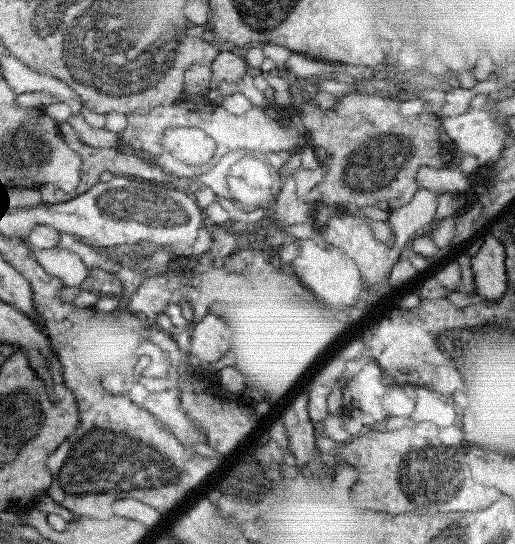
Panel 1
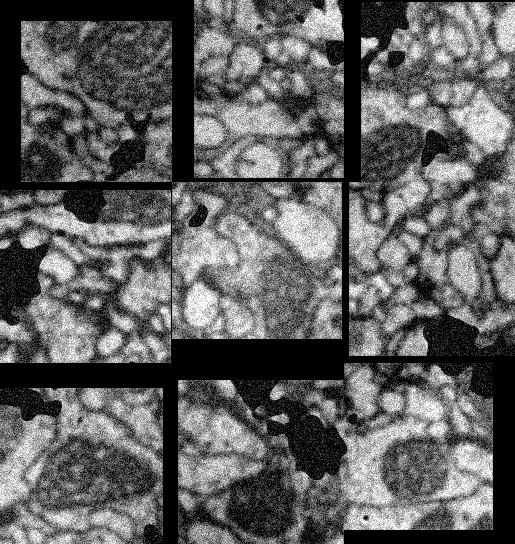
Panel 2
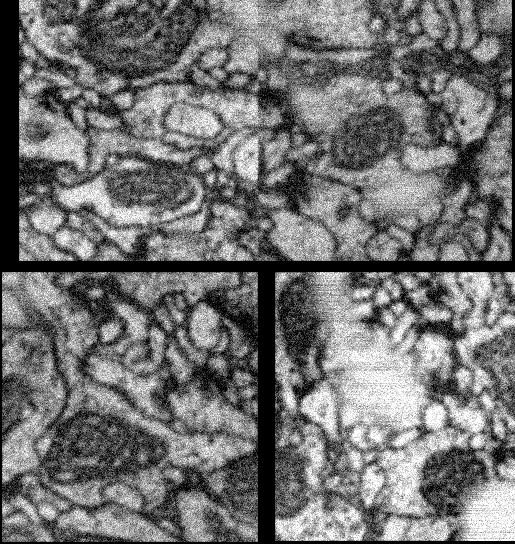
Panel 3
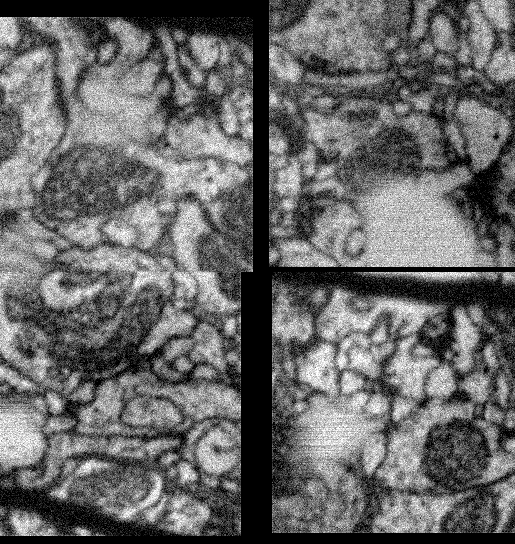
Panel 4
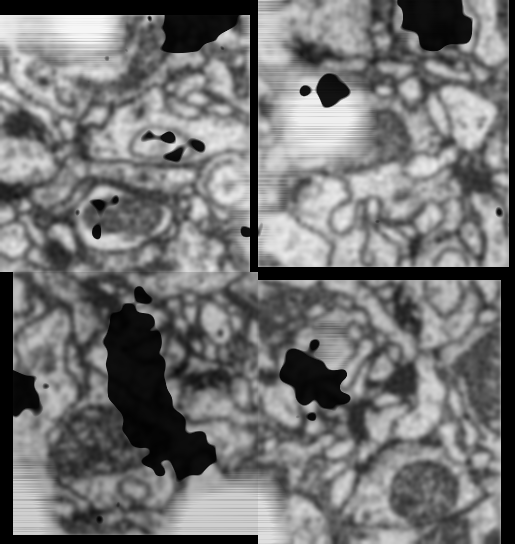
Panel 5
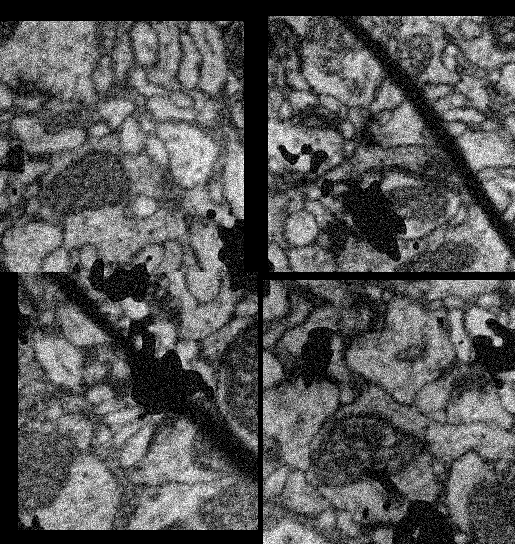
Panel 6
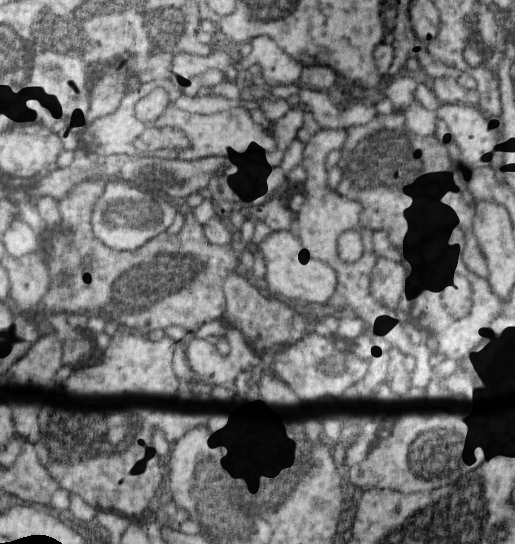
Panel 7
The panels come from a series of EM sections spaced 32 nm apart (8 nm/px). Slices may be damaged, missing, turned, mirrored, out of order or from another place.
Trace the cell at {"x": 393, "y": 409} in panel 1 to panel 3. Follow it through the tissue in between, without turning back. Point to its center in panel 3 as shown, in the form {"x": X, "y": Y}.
{"x": 436, "y": 416}

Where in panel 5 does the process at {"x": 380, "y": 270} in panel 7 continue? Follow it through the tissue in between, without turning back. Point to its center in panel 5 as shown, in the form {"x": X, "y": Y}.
{"x": 382, "y": 255}

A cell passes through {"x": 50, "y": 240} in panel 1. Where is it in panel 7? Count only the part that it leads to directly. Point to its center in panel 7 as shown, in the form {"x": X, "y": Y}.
{"x": 19, "y": 239}

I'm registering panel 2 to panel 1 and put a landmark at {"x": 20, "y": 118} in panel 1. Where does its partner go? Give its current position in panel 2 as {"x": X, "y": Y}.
{"x": 35, "y": 133}

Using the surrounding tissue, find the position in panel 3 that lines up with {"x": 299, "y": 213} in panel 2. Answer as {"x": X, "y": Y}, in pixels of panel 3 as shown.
{"x": 297, "y": 225}

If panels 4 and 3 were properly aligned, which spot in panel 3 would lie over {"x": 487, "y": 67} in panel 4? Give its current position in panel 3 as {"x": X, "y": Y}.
{"x": 474, "y": 47}

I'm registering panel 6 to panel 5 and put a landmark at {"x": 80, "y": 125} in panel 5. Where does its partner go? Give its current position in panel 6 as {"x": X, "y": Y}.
{"x": 370, "y": 113}

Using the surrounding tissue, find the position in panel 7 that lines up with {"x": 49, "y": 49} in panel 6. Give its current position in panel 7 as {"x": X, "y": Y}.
{"x": 332, "y": 26}

